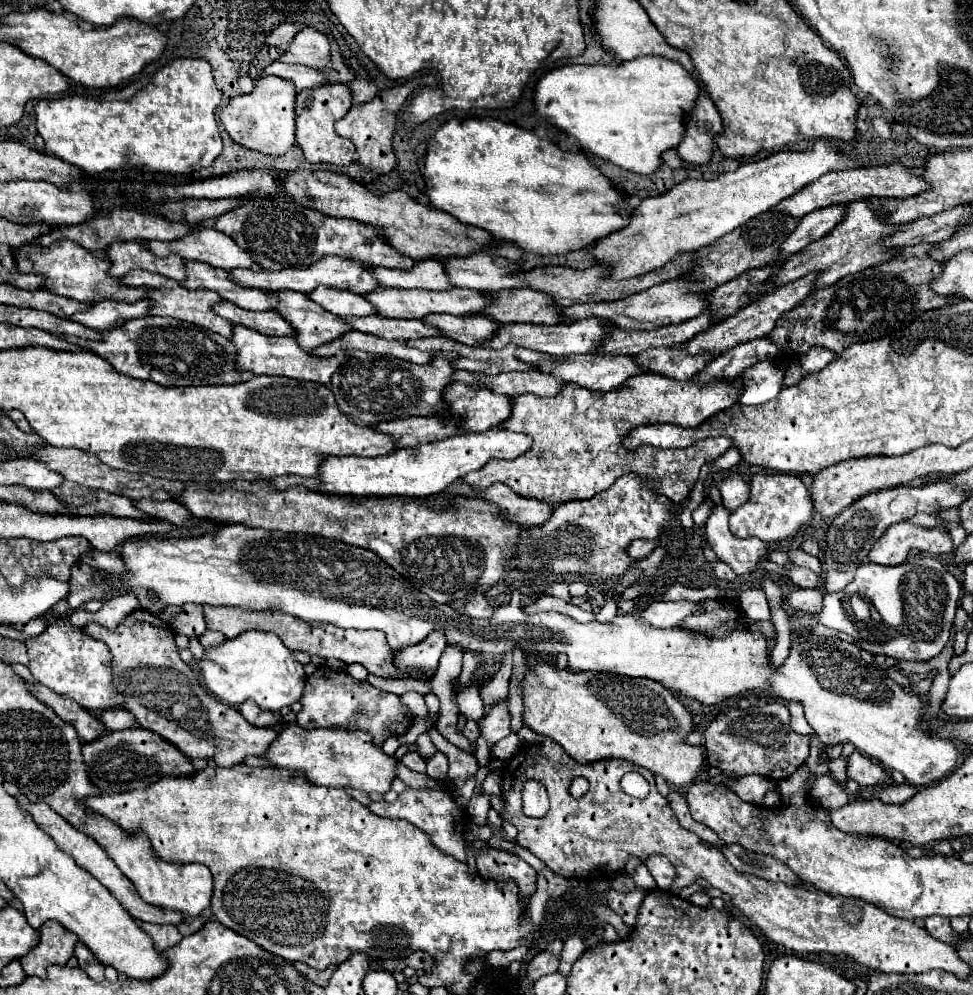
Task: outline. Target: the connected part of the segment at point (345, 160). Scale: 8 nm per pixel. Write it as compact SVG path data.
M325 84L313 90L301 90L297 94L295 120L297 120L297 144L301 146L307 162L323 162L333 166L349 166L355 162L355 146L351 140L341 138L335 132L335 122L341 120L351 108L351 88L347 84Z

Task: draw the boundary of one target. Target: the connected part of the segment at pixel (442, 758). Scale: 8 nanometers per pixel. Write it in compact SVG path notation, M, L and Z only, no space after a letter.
M437 752L433 754L429 760L427 760L427 776L431 776L433 780L445 780L447 776L447 768L449 768L449 762L447 762L447 756Z

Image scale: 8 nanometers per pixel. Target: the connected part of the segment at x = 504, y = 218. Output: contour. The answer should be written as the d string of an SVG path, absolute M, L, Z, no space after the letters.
M465 118L445 122L427 144L425 194L433 208L455 216L463 224L487 230L497 240L511 240L535 254L565 254L579 250L627 226L631 208L613 184L581 154L565 152L547 138L539 138L499 120Z

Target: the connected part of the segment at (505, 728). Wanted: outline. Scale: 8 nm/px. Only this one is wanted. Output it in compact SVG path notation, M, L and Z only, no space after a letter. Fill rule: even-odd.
M497 702L489 710L489 714L483 720L479 720L479 728L481 728L481 734L487 738L487 742L491 744L509 736L511 734L511 714L509 714L507 702Z

